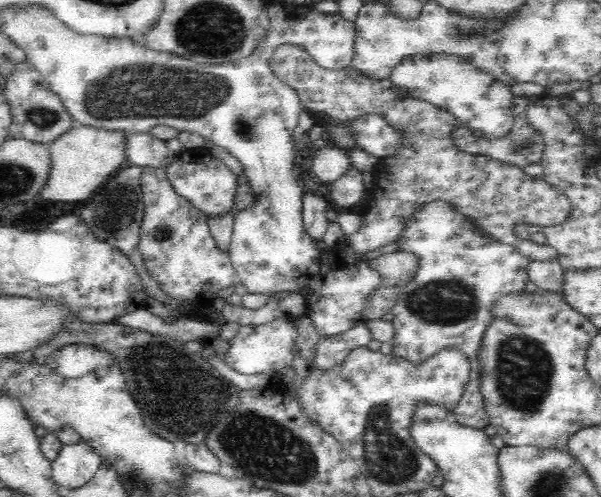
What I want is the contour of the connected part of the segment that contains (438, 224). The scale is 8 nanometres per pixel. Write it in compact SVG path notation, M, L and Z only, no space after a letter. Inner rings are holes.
M429 201L415 210L411 218L407 218L405 226L395 242L396 252L408 252L418 258L416 281L408 283L397 297L390 313L393 325L393 338L390 353L407 358L412 362L423 362L430 354L447 347L455 347L467 355L470 361L471 374L467 388L453 413L456 421L463 426L484 430L489 425L483 393L480 391L479 350L483 344L483 336L493 322L493 306L509 294L517 295L526 292L525 284L529 282L528 270L530 261L512 246L503 244L483 233L472 220L469 220L455 205L447 201Z

